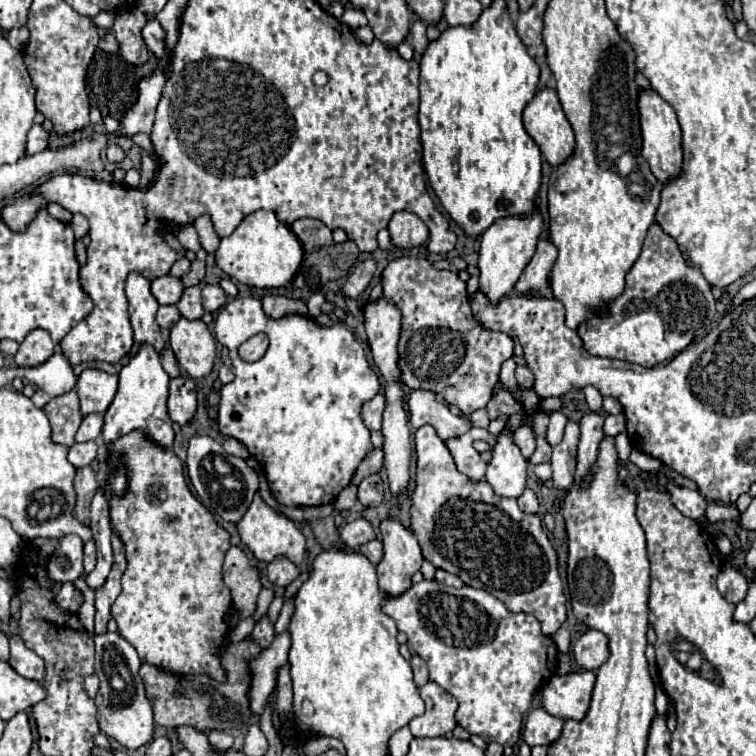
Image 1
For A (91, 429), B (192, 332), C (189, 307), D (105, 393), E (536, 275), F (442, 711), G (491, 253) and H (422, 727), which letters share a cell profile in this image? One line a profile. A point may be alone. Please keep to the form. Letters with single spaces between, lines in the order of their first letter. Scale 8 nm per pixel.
A
B
C
D
E
F H
G

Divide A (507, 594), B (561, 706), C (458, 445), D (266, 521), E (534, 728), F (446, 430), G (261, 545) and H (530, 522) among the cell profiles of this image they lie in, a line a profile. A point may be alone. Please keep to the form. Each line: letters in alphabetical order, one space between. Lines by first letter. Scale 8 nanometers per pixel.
A H
B
C
D G
E
F

